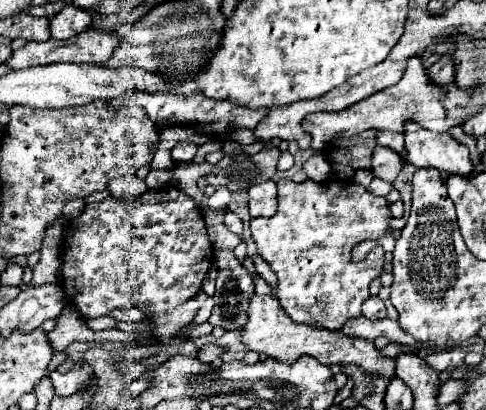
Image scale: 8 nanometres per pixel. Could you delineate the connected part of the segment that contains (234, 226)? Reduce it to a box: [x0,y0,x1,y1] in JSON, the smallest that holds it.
[224,211,243,236]

